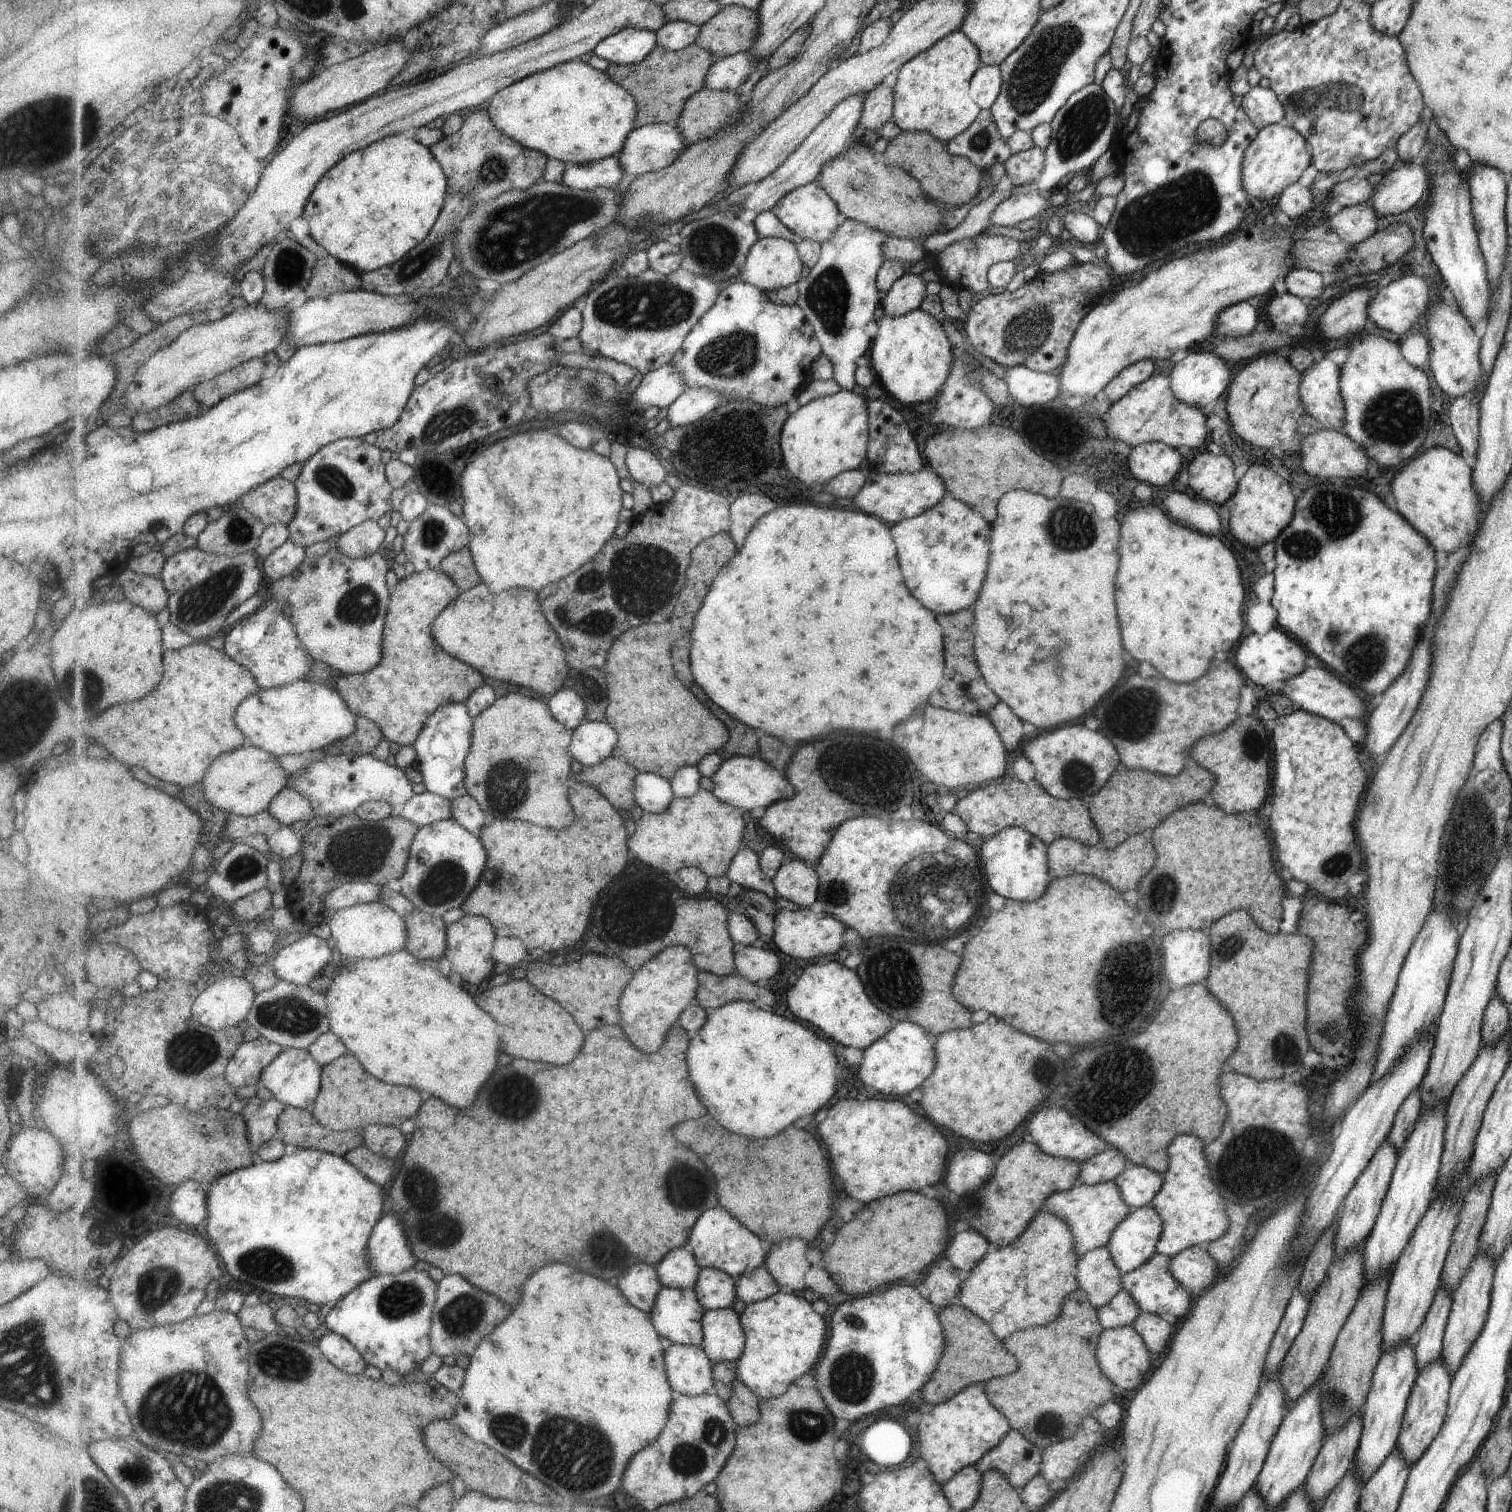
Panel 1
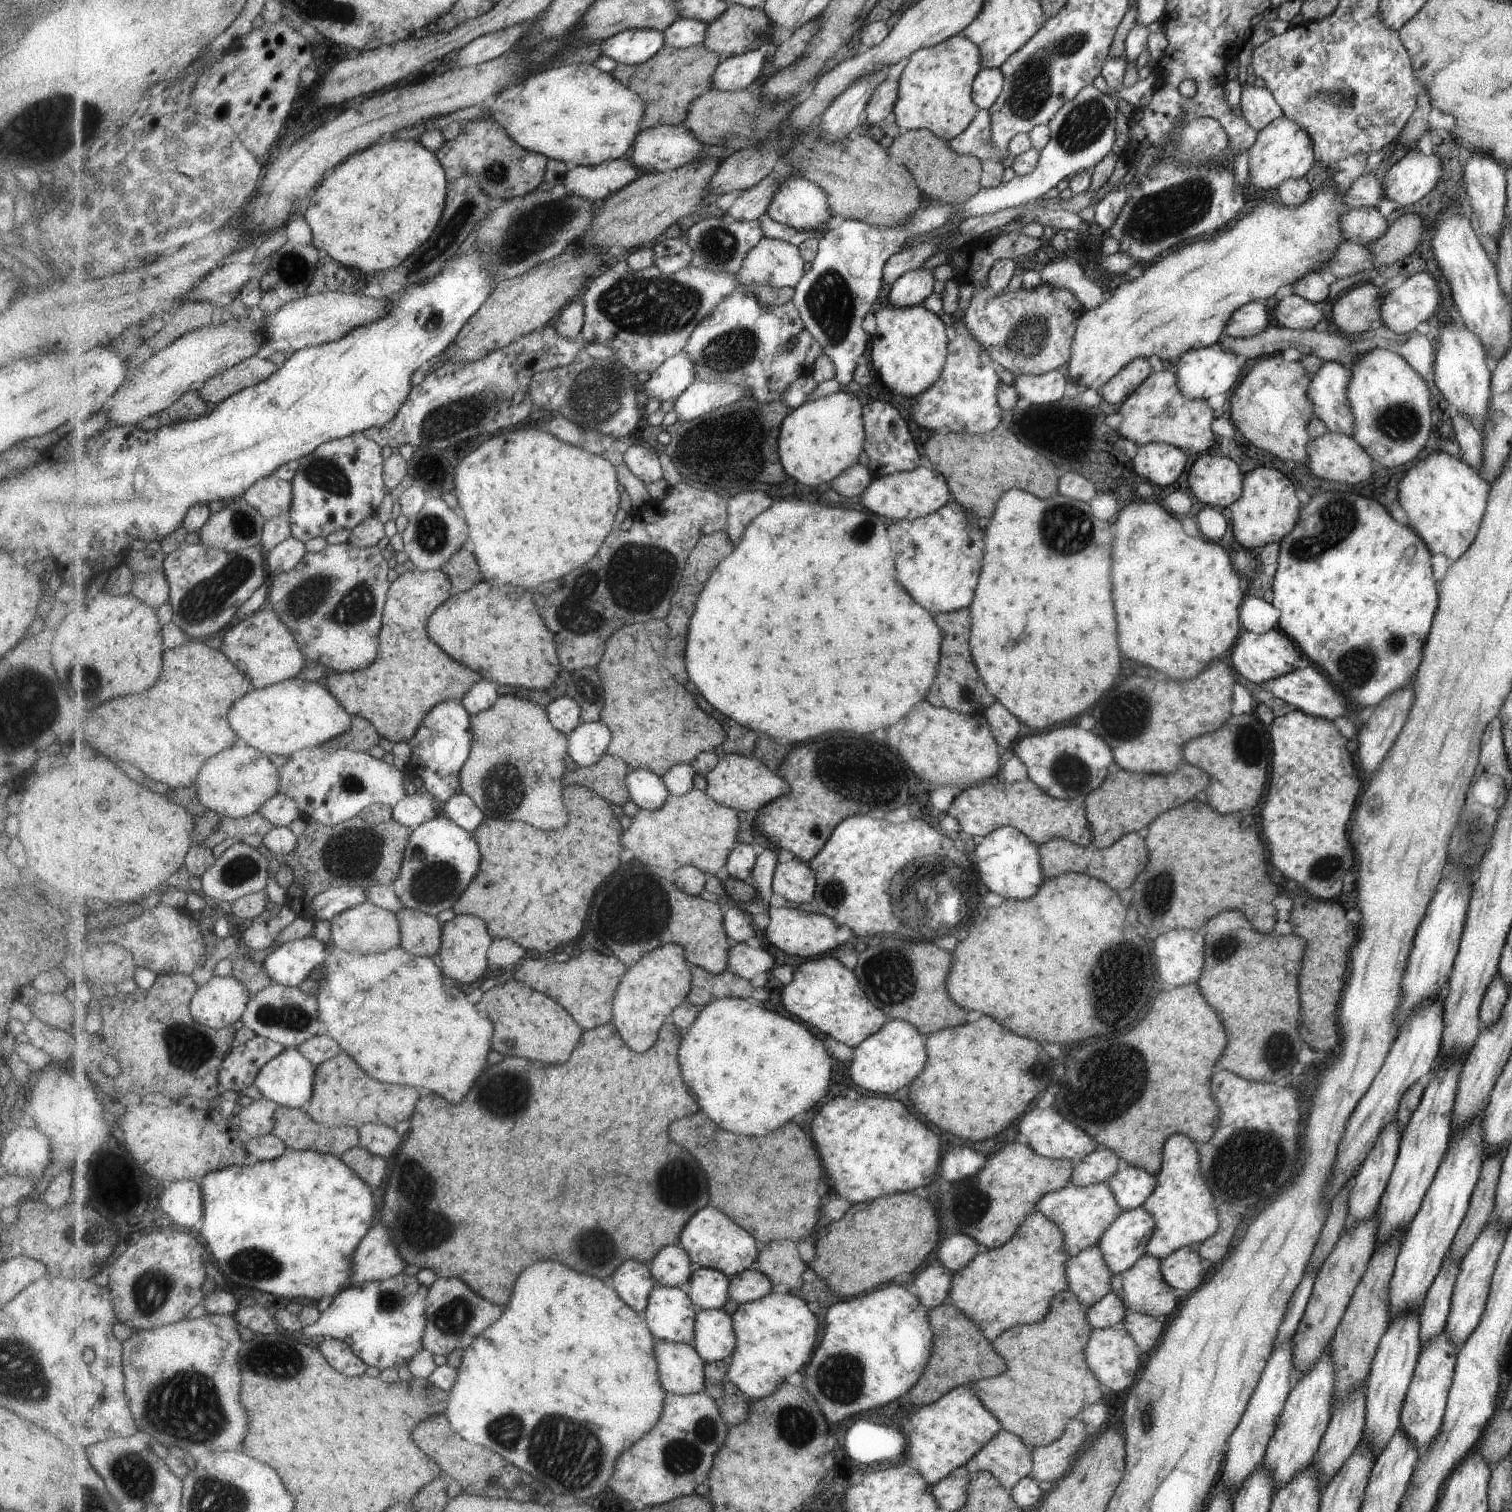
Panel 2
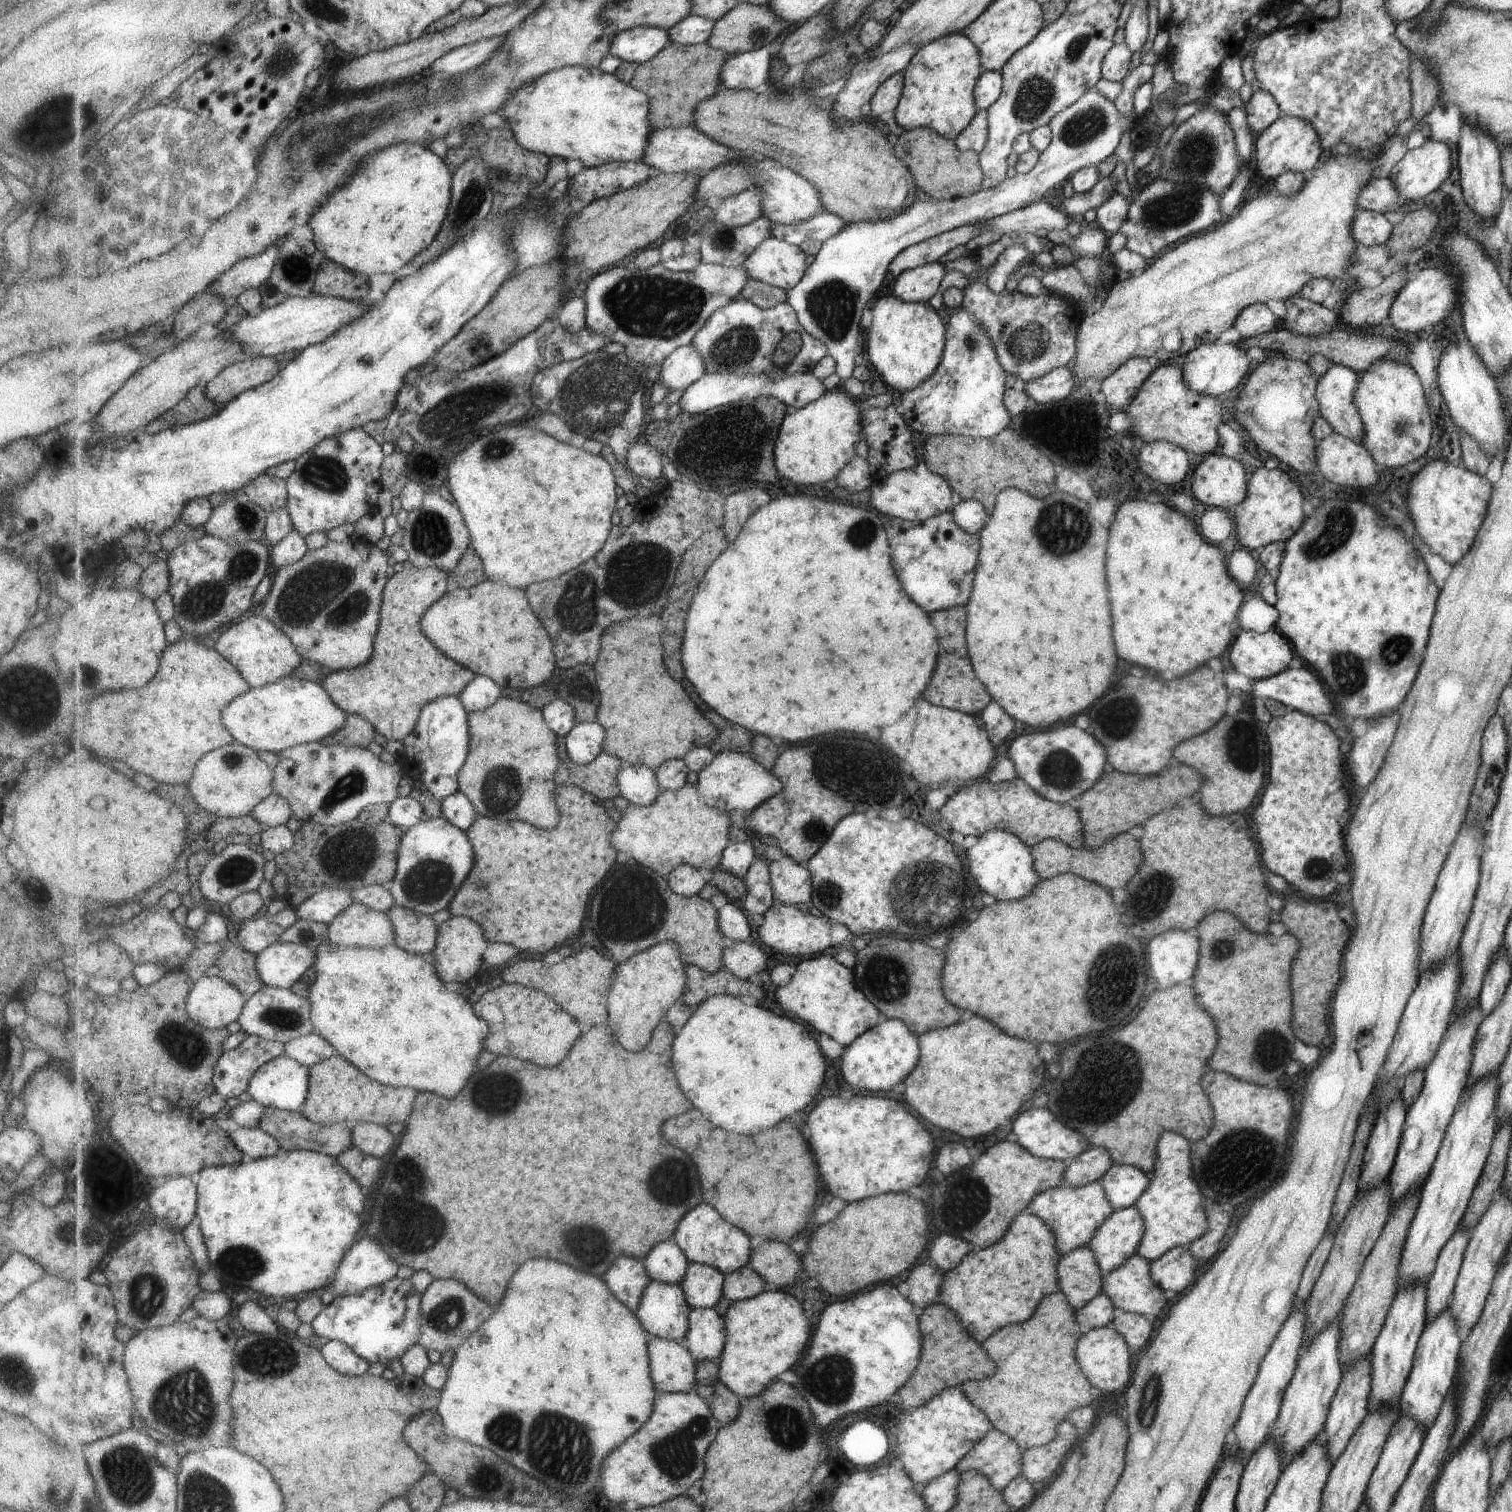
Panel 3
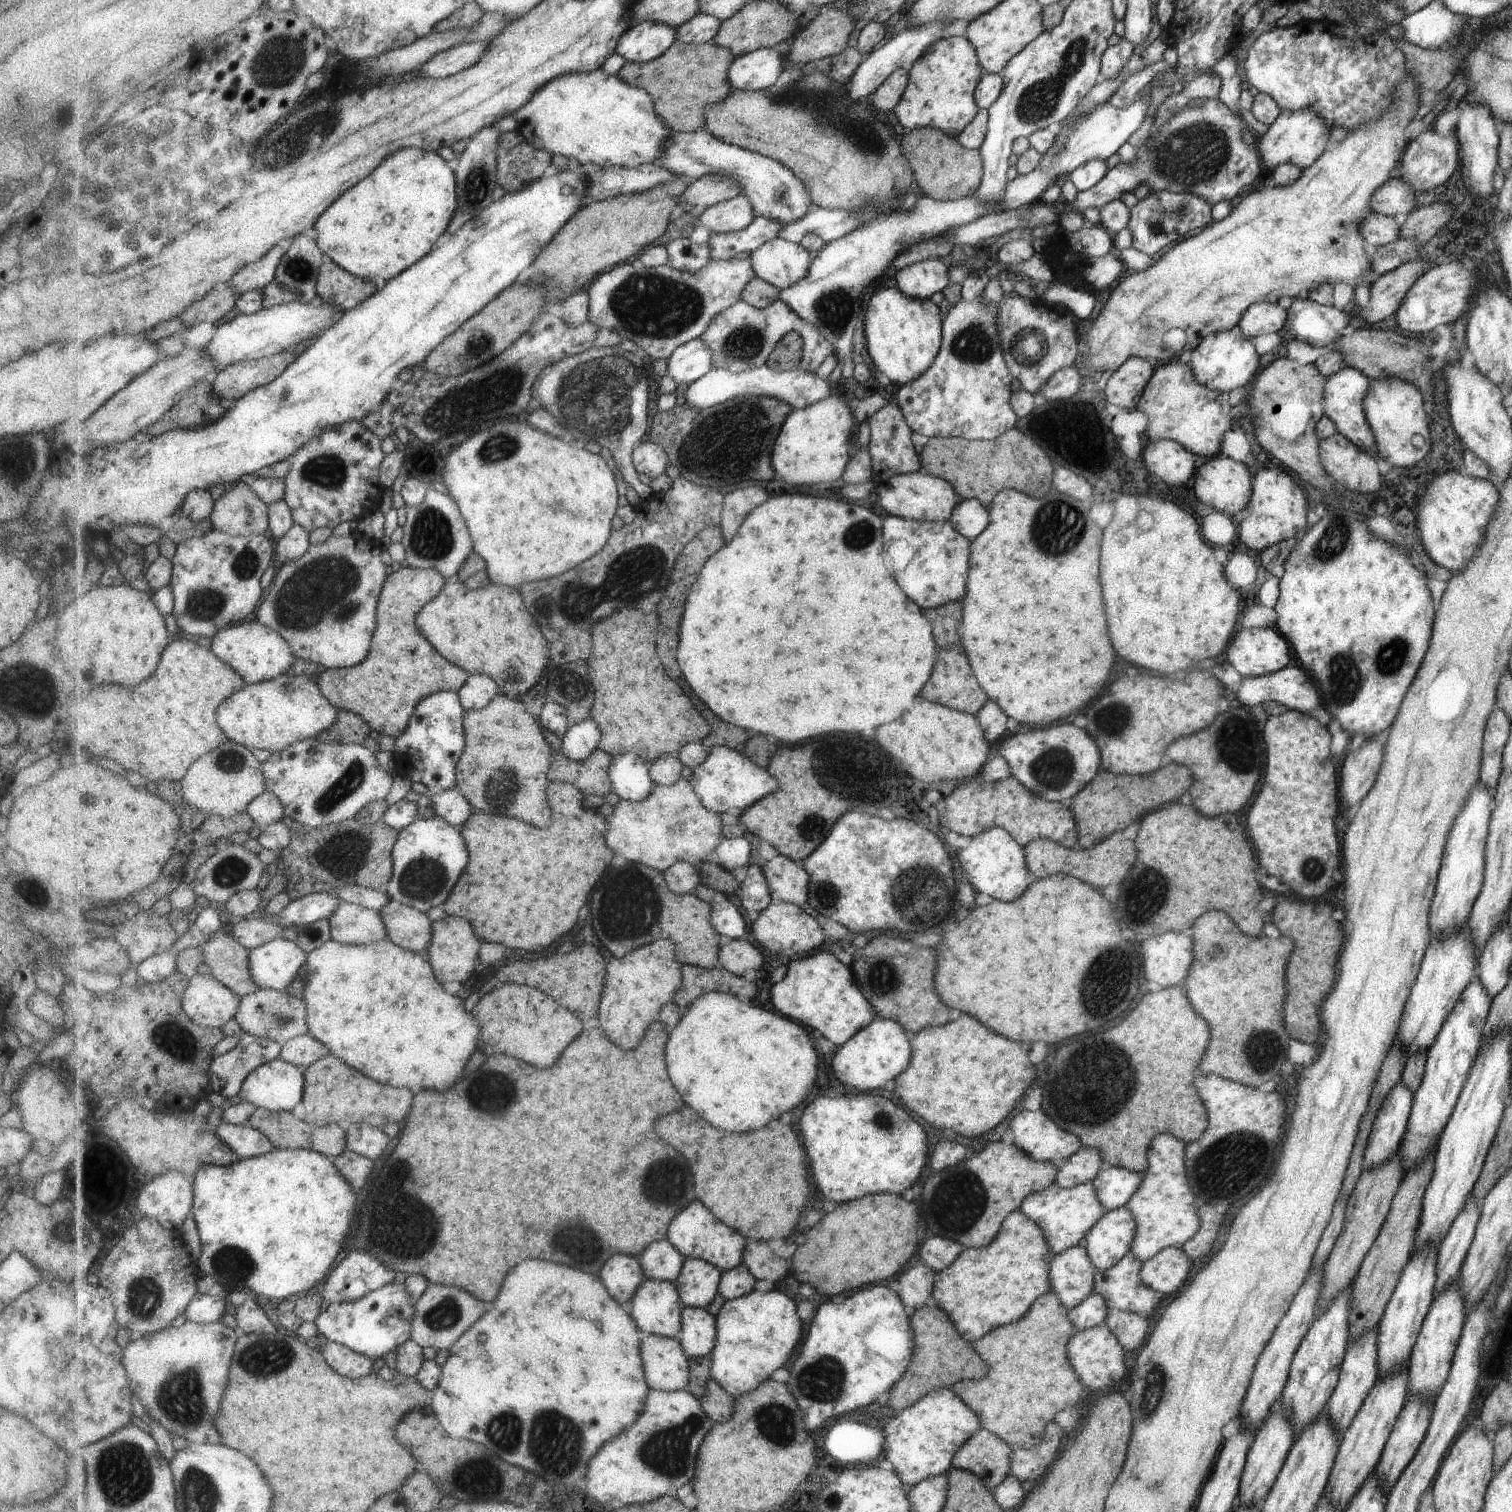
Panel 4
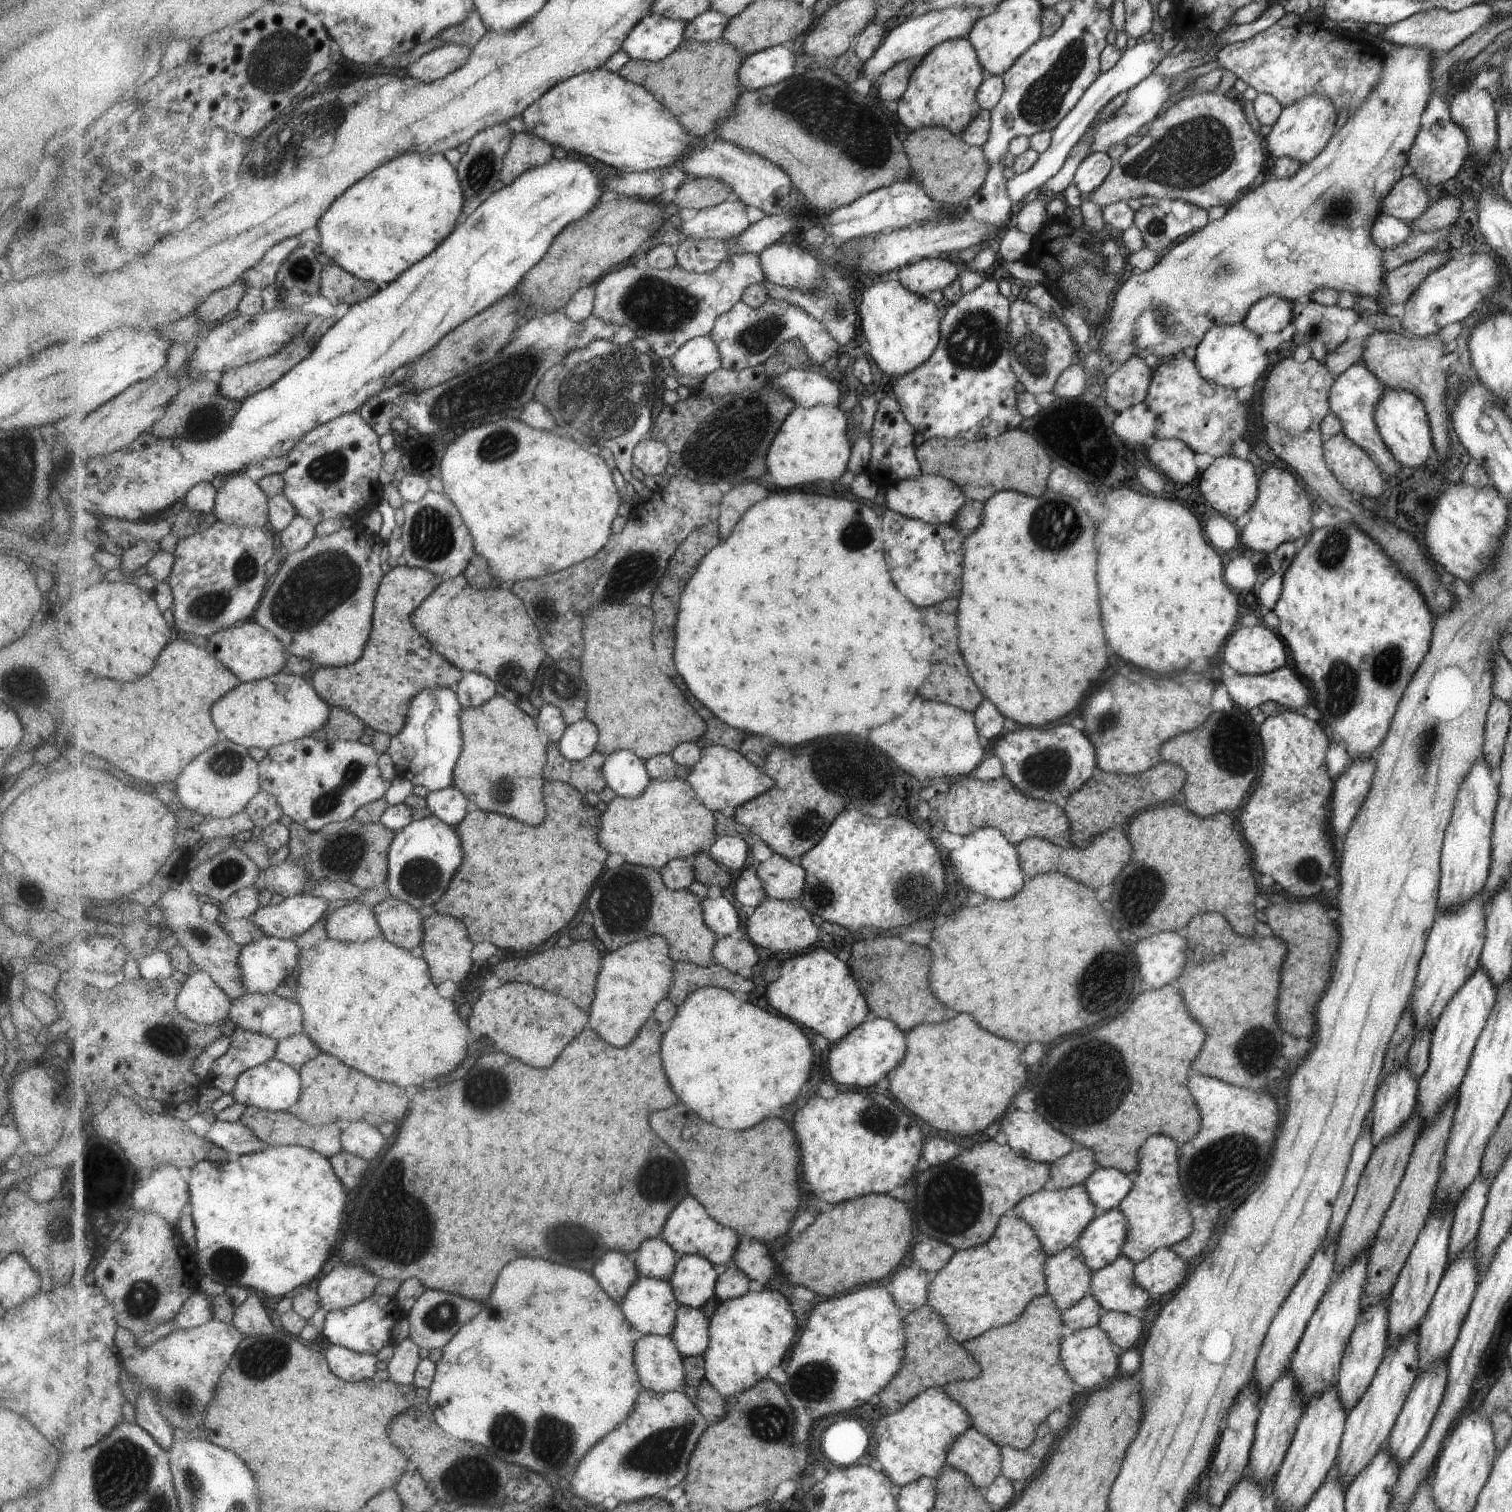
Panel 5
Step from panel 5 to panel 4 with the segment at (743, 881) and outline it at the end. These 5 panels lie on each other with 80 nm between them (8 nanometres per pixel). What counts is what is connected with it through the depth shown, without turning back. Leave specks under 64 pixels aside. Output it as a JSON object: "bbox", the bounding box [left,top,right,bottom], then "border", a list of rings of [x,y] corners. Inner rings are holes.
{"bbox":[737,864,772,912],"border":[[[762,864],[750,865],[737,895],[747,912],[761,912],[771,906],[772,896]]]}

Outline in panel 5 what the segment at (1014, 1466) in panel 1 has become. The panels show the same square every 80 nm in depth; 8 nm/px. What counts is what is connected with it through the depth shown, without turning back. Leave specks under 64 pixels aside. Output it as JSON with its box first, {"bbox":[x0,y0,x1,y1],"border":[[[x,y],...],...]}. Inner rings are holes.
{"bbox":[946,1427,1000,1488],"border":[[[969,1427],[948,1450],[946,1464],[966,1474],[976,1487],[986,1488],[999,1476],[1000,1447]]]}

